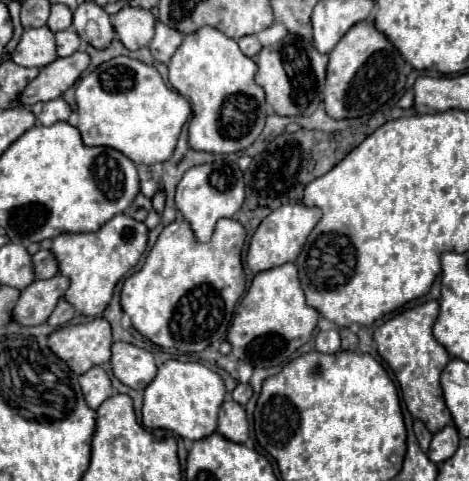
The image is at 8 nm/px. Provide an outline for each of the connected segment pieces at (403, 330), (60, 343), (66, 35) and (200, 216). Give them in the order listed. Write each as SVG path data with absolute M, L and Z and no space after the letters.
M426 301L394 315L378 329L374 329L374 341L378 343L378 353L394 371L408 411L414 417L422 419L432 433L436 433L438 429L446 427L452 421L440 385L440 373L450 361L450 355L432 335L432 325L436 317L438 317L438 301Z
M102 317L90 323L60 327L48 337L48 347L78 375L86 373L92 365L110 361L110 345L110 323Z
M64 29L56 33L56 47L58 47L58 57L68 57L80 49L80 37L72 29Z
M216 161L192 167L184 173L176 189L176 207L192 225L198 241L210 241L214 225L222 217L232 217L244 201L244 177L236 163Z

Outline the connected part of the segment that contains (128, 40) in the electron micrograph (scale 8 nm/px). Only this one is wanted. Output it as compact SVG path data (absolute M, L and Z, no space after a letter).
M126 5L114 17L114 31L124 47L136 51L150 45L154 37L154 23L156 19L148 9Z

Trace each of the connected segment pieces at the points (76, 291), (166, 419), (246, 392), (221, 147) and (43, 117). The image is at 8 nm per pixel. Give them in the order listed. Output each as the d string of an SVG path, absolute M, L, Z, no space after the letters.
M126 213L114 215L94 233L62 233L54 239L52 253L58 259L62 275L70 277L70 287L64 295L82 315L98 317L108 307L116 283L140 261L148 243L148 227Z
M170 359L158 367L156 377L144 389L142 423L148 429L168 429L184 439L196 441L216 431L218 409L224 401L226 389L218 373L196 361Z
M240 383L234 391L232 391L232 397L240 403L240 405L246 405L248 399L252 397L252 387L248 383Z
M200 27L184 37L168 69L170 85L192 103L194 113L188 125L188 143L192 149L234 153L250 147L258 139L266 119L264 89L254 83L256 63L240 51L234 39L216 27Z
M56 97L46 103L36 103L30 109L42 125L52 125L56 121L68 121L70 117L70 105L62 97Z

